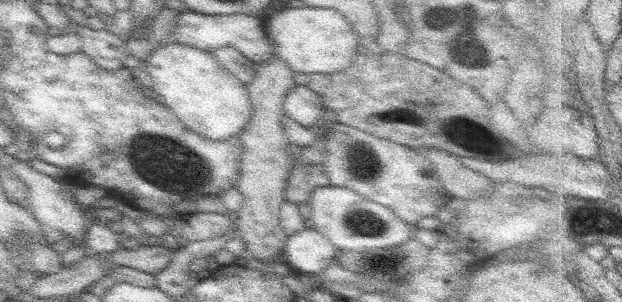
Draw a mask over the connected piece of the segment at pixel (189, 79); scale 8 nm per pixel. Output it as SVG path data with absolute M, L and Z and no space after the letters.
M170 43L157 48L144 61L142 75L154 83L154 93L158 94L163 105L174 111L174 115L194 133L222 141L232 135L240 135L252 117L252 103L247 85L236 79L230 71L211 55L196 47Z

